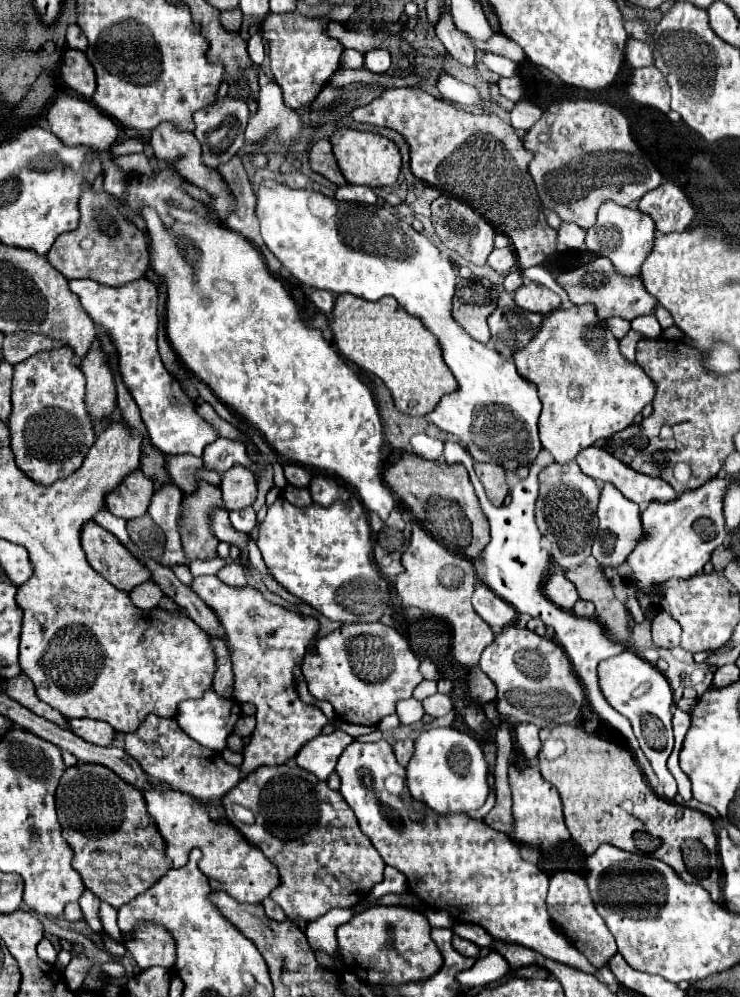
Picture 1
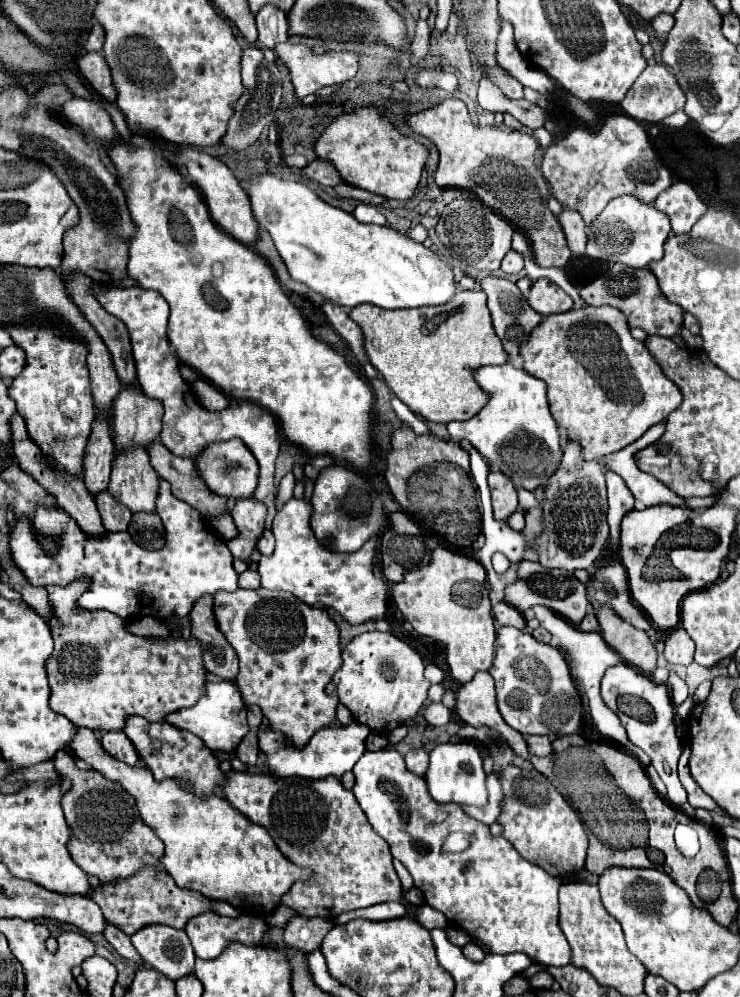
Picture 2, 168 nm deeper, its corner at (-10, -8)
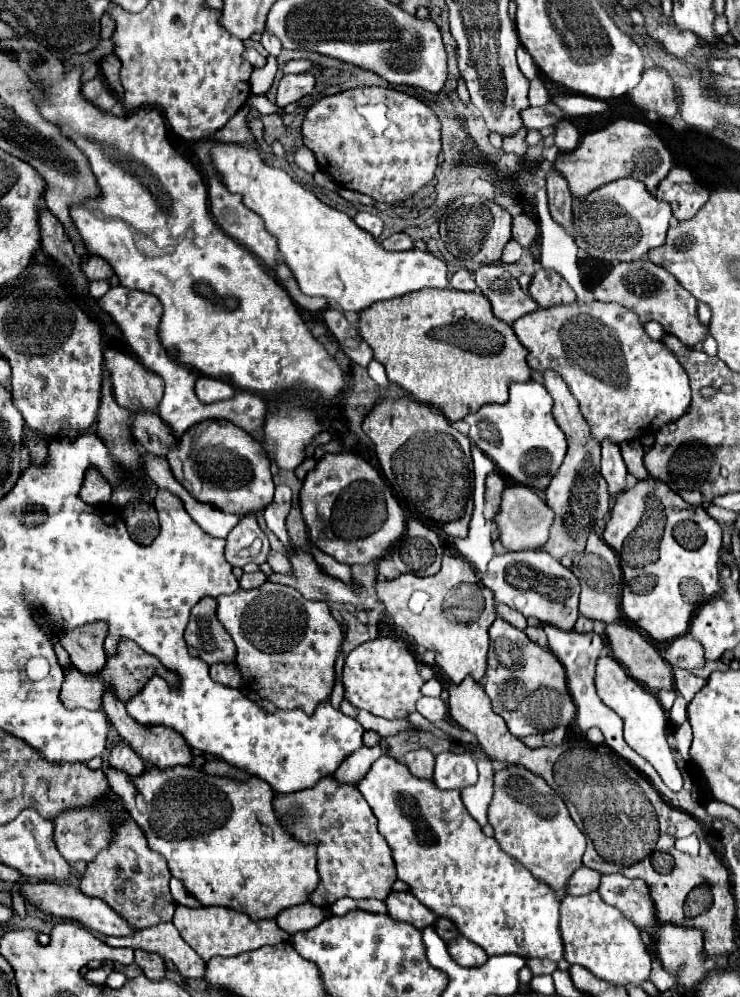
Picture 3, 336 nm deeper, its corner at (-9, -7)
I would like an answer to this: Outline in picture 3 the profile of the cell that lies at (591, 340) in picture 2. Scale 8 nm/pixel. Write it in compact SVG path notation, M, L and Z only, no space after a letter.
M573 302L565 306L537 308L535 312L515 320L513 330L519 342L529 350L527 364L533 370L545 372L547 368L551 368L567 380L573 396L577 396L583 408L585 420L591 424L591 434L599 442L603 438L609 438L621 444L625 440L639 440L641 436L651 436L661 426L679 420L691 404L689 378L677 356L661 340L651 340L643 330L643 324L639 322L637 314L619 304Z

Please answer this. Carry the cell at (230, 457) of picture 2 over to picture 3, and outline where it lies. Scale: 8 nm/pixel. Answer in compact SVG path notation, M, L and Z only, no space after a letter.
M215 420L201 422L191 430L187 430L183 438L179 438L179 444L169 450L167 460L173 470L173 476L189 492L193 492L193 486L183 478L183 470L181 470L181 462L185 458L195 460L195 470L203 482L203 490L197 496L201 502L209 502L221 512L239 514L239 516L263 512L271 504L275 492L273 476L269 470L271 464L263 456L259 442L249 432L237 428L235 424L215 422Z

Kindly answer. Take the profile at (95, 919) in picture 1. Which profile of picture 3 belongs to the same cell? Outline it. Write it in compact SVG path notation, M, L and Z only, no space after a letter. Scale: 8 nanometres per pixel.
M135 950L135 964L143 970L143 974L151 980L163 980L167 976L165 972L165 962L153 952L143 952Z

